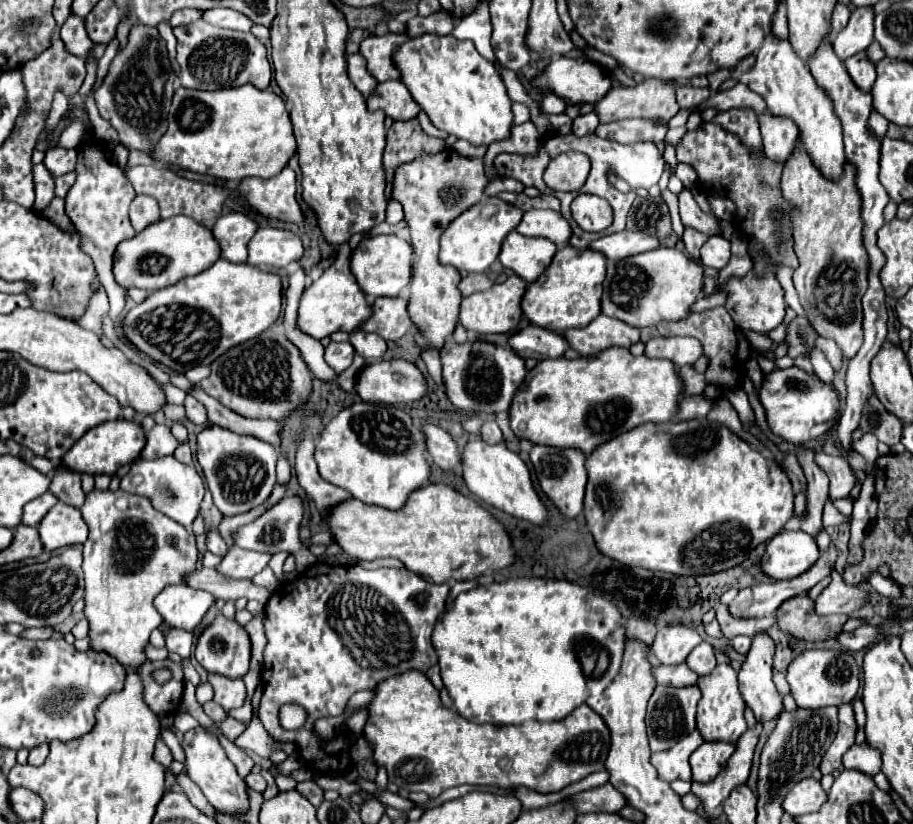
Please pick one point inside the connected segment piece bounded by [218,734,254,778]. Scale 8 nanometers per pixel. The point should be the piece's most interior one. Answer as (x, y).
(244, 764)

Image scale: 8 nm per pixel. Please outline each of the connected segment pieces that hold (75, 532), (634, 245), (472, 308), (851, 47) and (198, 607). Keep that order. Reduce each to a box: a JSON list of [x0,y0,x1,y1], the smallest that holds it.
[[38,502,88,552],[590,230,658,260],[460,276,526,334],[834,6,874,60],[154,586,216,632]]

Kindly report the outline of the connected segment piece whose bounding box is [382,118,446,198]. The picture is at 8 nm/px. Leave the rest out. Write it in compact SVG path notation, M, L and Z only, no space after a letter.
M416 118L406 122L394 122L386 134L386 148L384 148L384 172L386 172L386 198L390 198L390 182L394 178L394 164L398 168L398 156L402 160L406 156L410 158L422 158L422 154L438 154L446 150L446 142L440 138L428 136Z

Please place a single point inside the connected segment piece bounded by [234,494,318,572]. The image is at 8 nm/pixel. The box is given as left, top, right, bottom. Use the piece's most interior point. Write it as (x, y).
(278, 530)

